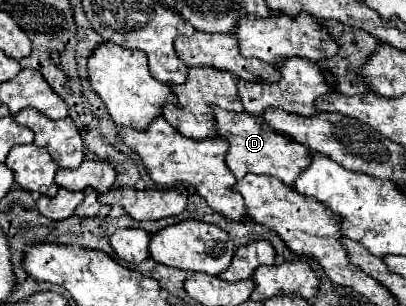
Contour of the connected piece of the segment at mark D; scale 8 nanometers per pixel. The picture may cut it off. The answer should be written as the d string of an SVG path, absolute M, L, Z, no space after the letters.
M214 108L214 116L216 116L216 126L218 126L220 138L230 142L228 168L232 170L236 180L242 180L248 172L254 172L254 174L274 176L280 182L284 182L288 188L292 188L294 180L312 162L312 150L304 148L302 144L296 144L290 136L284 136L284 134L272 130L264 122L264 118L248 116L246 112L242 112L242 114L226 112L222 108Z

